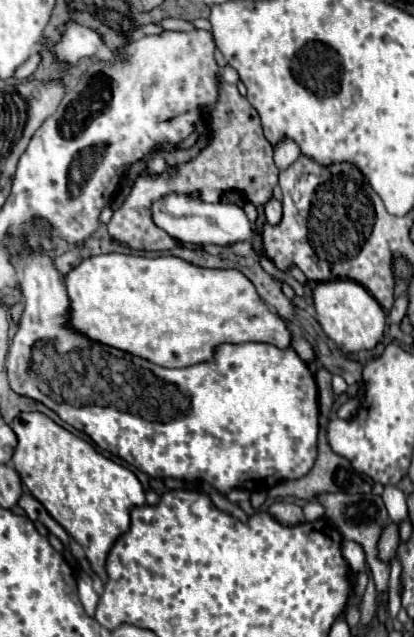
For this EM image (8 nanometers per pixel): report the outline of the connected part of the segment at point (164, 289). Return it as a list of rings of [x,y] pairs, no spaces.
[[[107,253],[89,257],[65,275],[69,295],[69,321],[75,333],[103,345],[143,357],[161,367],[189,367],[211,359],[219,343],[269,343],[279,349],[289,347],[291,333],[283,319],[271,315],[253,283],[235,269],[205,269],[173,255],[153,257]]]

